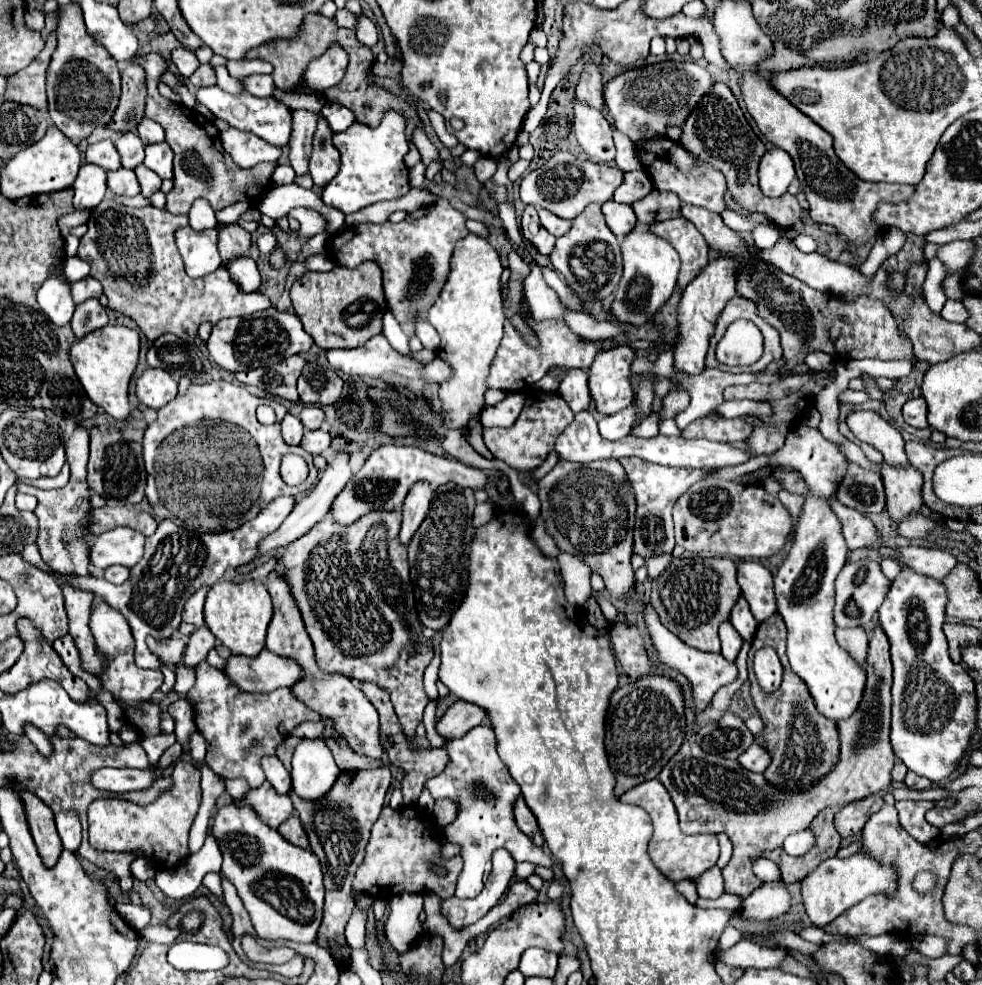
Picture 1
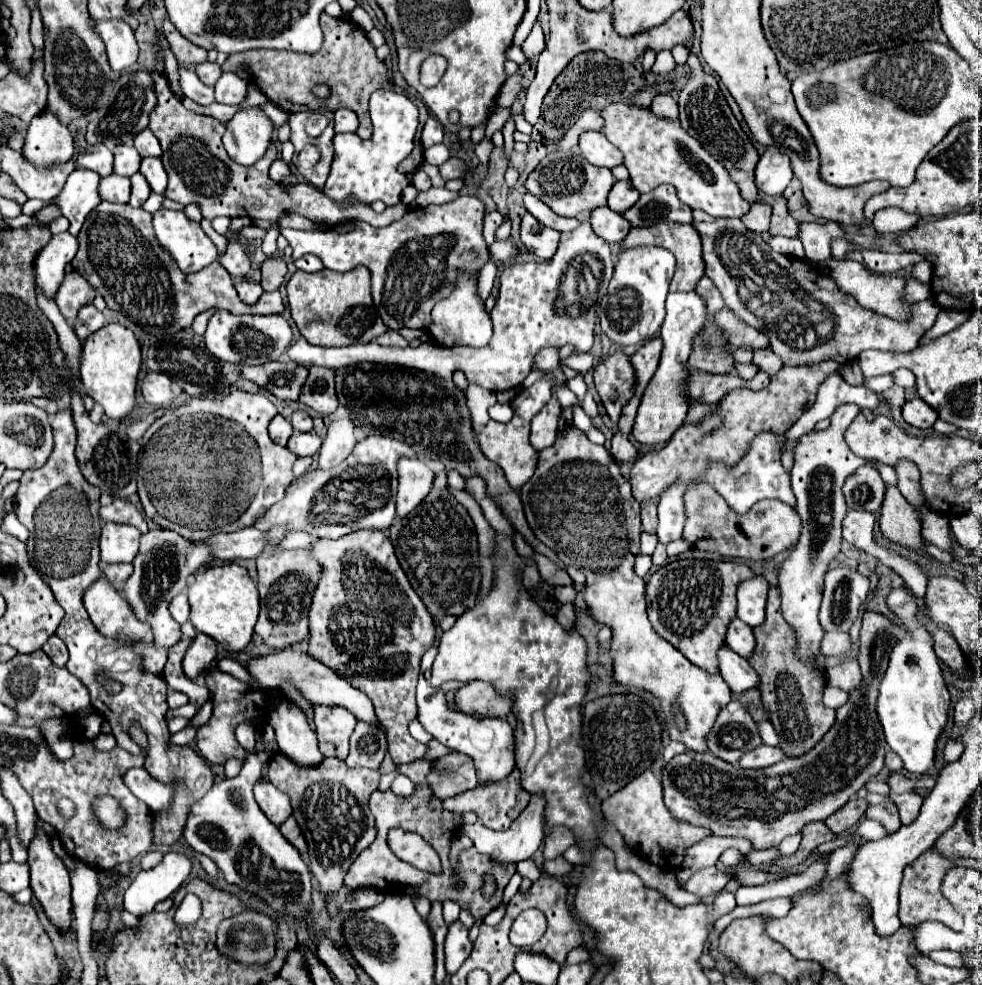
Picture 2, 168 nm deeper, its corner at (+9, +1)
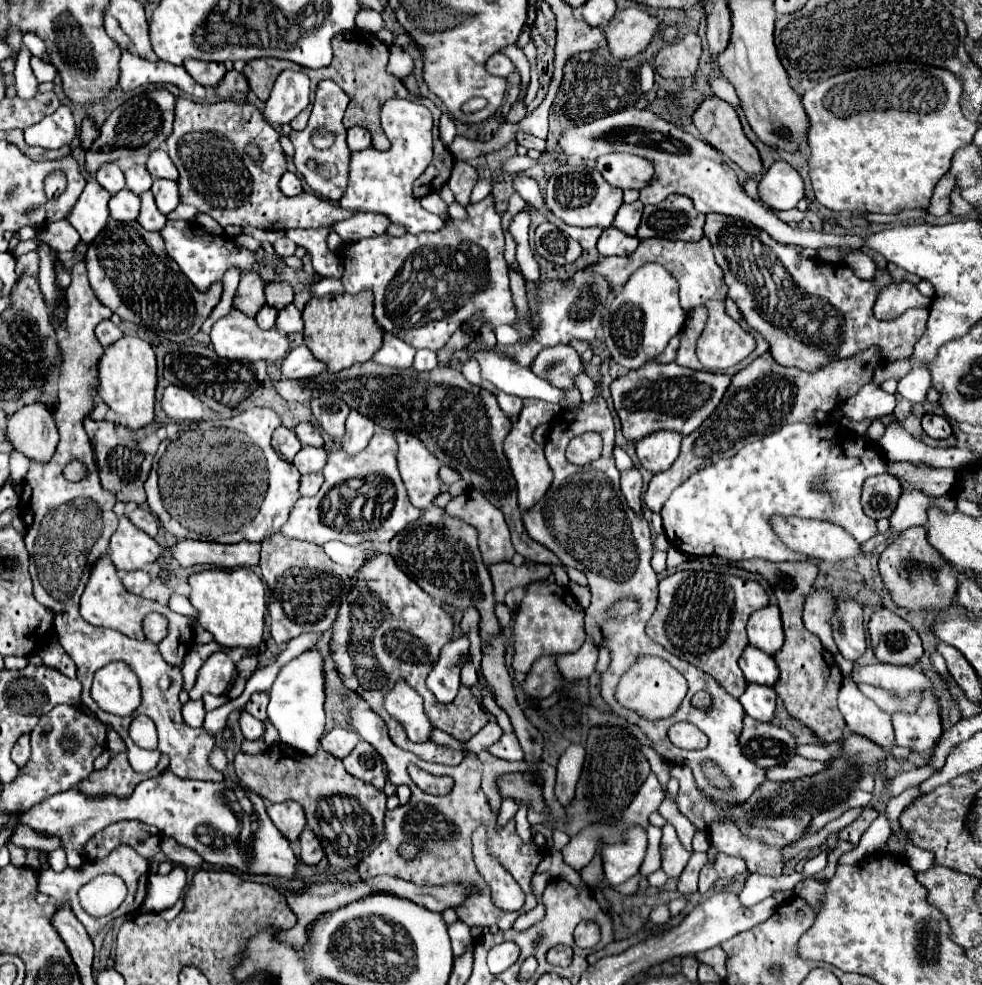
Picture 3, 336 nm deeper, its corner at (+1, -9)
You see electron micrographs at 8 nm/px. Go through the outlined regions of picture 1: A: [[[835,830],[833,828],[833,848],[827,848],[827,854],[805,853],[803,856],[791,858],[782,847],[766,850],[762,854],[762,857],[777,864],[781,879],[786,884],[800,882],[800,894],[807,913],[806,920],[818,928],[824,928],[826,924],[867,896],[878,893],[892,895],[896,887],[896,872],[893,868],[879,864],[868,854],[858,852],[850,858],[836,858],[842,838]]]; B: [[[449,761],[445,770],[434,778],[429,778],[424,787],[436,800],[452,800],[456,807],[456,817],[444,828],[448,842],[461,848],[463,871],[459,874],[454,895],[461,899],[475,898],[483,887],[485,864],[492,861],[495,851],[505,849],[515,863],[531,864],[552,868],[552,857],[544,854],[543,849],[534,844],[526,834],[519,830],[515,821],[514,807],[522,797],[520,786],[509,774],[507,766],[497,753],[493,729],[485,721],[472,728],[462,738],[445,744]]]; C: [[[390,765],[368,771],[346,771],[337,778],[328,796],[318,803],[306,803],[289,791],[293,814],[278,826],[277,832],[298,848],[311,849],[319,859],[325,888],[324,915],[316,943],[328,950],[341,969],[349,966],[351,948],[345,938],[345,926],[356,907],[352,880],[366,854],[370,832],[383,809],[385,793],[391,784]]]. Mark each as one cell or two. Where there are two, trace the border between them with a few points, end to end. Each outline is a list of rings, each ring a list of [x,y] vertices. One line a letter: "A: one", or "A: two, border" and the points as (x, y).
A: two, border (835, 857), (824, 859), (799, 881)
B: one
C: two, border (294, 811), (297, 812), (310, 848)

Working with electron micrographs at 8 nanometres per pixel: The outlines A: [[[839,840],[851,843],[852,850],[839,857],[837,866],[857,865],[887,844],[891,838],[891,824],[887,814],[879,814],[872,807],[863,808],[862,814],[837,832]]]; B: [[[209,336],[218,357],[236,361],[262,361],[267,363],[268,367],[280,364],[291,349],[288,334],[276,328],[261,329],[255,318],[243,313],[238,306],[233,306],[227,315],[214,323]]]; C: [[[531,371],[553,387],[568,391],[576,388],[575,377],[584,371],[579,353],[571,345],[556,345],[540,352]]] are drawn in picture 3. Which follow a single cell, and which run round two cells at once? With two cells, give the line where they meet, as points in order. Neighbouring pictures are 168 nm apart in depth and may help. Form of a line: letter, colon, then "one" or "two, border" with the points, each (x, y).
A: two, border (879, 814), (865, 829), (854, 846)
B: one
C: one

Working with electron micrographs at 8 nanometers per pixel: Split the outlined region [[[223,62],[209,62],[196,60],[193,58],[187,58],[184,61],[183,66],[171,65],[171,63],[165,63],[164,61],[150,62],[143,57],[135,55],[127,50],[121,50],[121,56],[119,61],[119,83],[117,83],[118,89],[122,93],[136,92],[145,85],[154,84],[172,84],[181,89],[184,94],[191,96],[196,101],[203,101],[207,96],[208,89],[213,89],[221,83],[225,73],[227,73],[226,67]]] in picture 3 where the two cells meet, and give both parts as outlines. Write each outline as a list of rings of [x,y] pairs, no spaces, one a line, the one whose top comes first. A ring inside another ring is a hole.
[[[121,50],[118,89],[122,93],[136,92],[145,85],[172,84],[196,101],[203,101],[208,89],[189,76],[184,66],[164,61],[150,62],[127,50]]]
[[[187,58],[183,66],[189,76],[193,77],[193,80],[207,89],[213,89],[218,86],[221,80],[223,80],[225,73],[227,73],[223,62],[209,62]]]

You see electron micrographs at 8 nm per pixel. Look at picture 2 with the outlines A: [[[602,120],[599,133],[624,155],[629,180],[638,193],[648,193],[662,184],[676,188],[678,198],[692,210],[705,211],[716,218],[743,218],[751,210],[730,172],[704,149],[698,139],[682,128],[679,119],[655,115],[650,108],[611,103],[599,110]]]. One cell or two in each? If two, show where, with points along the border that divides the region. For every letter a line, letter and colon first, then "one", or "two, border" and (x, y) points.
A: one

